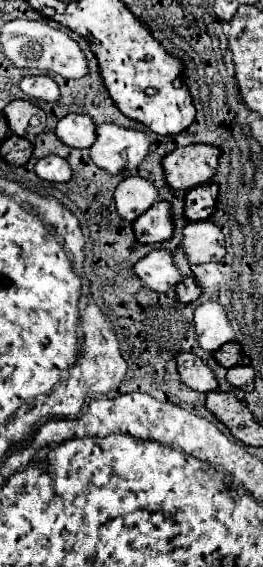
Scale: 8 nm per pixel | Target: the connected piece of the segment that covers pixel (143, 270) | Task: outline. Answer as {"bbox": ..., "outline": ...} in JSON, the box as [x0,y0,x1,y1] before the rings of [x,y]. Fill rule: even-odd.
{"bbox":[133,250,183,292],"outline":[[[167,250],[149,252],[133,266],[133,272],[141,278],[145,288],[155,292],[169,292],[171,288],[175,288],[175,284],[179,284],[179,280],[183,280]]]}

